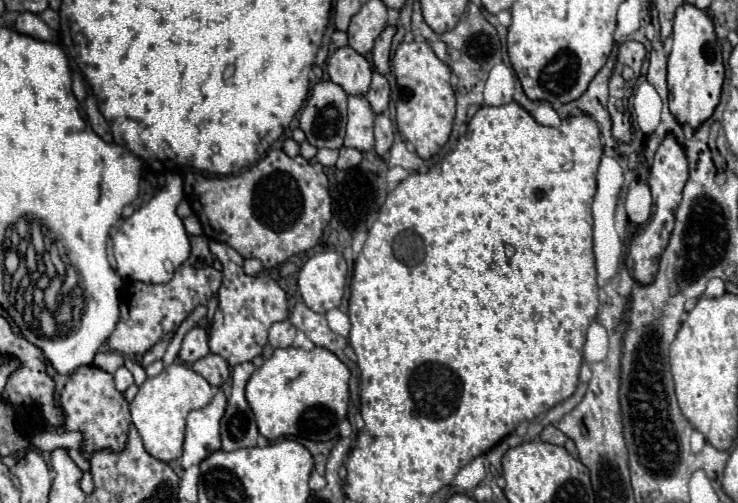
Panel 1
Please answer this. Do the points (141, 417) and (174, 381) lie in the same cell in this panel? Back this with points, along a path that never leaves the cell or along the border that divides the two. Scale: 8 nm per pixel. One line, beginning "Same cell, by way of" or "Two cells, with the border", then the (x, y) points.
Same cell, by way of (157, 398)

